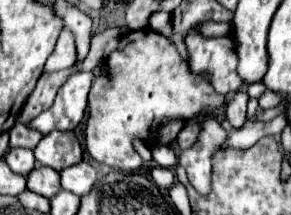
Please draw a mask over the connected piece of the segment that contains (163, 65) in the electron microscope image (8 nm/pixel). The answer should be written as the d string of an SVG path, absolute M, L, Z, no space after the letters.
M142 28L142 30L134 30L128 36L124 36L126 40L120 42L120 46L108 56L106 60L106 68L108 68L108 76L104 78L96 78L88 96L88 122L86 122L86 148L90 152L90 156L96 162L114 166L114 168L140 168L142 166L142 158L136 154L136 150L132 148L132 140L134 138L144 138L144 136L156 136L160 126L168 120L168 118L190 118L200 114L202 110L216 110L222 108L226 98L216 94L214 88L202 80L200 76L192 74L192 70L188 68L188 64L180 58L176 46L162 34L150 30L150 28Z

